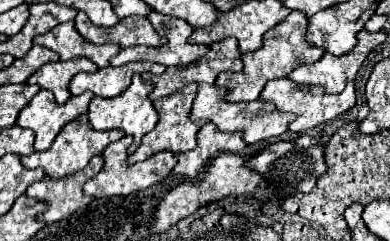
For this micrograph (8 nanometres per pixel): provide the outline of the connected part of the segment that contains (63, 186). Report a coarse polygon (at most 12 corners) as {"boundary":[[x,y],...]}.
{"boundary":[[99,154],[63,180],[31,184],[25,194],[49,202],[39,214],[47,224],[69,218],[93,198],[83,184],[103,168]]}

